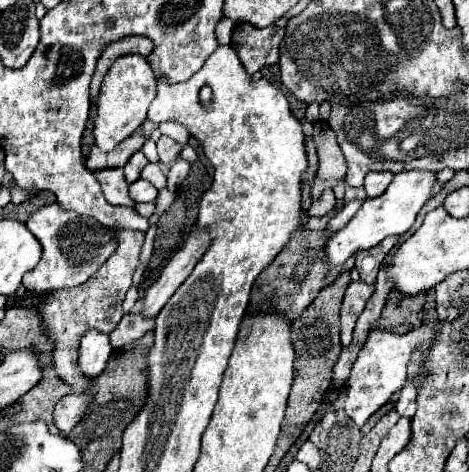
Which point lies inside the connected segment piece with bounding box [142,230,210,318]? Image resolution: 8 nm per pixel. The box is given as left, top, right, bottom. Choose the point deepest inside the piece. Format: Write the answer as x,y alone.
180,267

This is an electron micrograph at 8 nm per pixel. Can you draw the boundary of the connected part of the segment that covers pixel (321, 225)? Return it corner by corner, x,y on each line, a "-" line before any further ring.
336,206
336,208
334,208
328,216
324,216
324,218
309,217
306,222
306,226
310,230
324,230
324,228
326,228
326,224
328,224
328,220
330,220
330,218
340,210
340,208
342,208
342,206

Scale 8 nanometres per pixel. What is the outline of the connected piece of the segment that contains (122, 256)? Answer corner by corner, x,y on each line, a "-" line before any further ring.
114,230
114,232
120,238
120,246
100,266
96,276
92,276
92,280
86,282
84,286
64,288
64,290
46,294
44,304
40,306
40,314
44,316
44,326
48,326
46,330
56,346
54,368
56,368
58,376
70,386
70,392
54,408
54,424
64,434
70,434
70,430
76,426
76,422
80,422
80,418
84,416
84,410
88,410
88,406
92,404
92,398
94,398
94,394
90,390
92,380
84,378
84,372
76,364
78,344
74,344
74,342
80,342
88,328
112,332
118,326
118,322
122,318
122,300
124,300
128,288
132,286
132,274
138,266
138,254
140,254
140,248
144,242
144,234
138,230

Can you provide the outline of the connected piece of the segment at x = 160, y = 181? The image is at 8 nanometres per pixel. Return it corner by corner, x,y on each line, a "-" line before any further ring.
148,164
144,170
142,170
142,178
152,182
158,190
166,188
166,174
160,170
158,164

